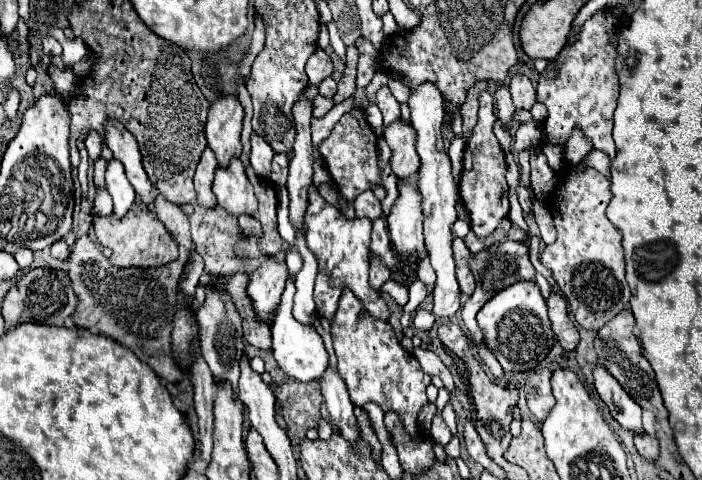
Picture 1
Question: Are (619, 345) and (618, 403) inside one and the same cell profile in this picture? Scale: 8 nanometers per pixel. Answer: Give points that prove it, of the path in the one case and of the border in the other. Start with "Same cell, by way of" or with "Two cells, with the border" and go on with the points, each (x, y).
Two cells, with the border (598, 365), (604, 366), (609, 371), (609, 374), (621, 384), (623, 390), (643, 410)

